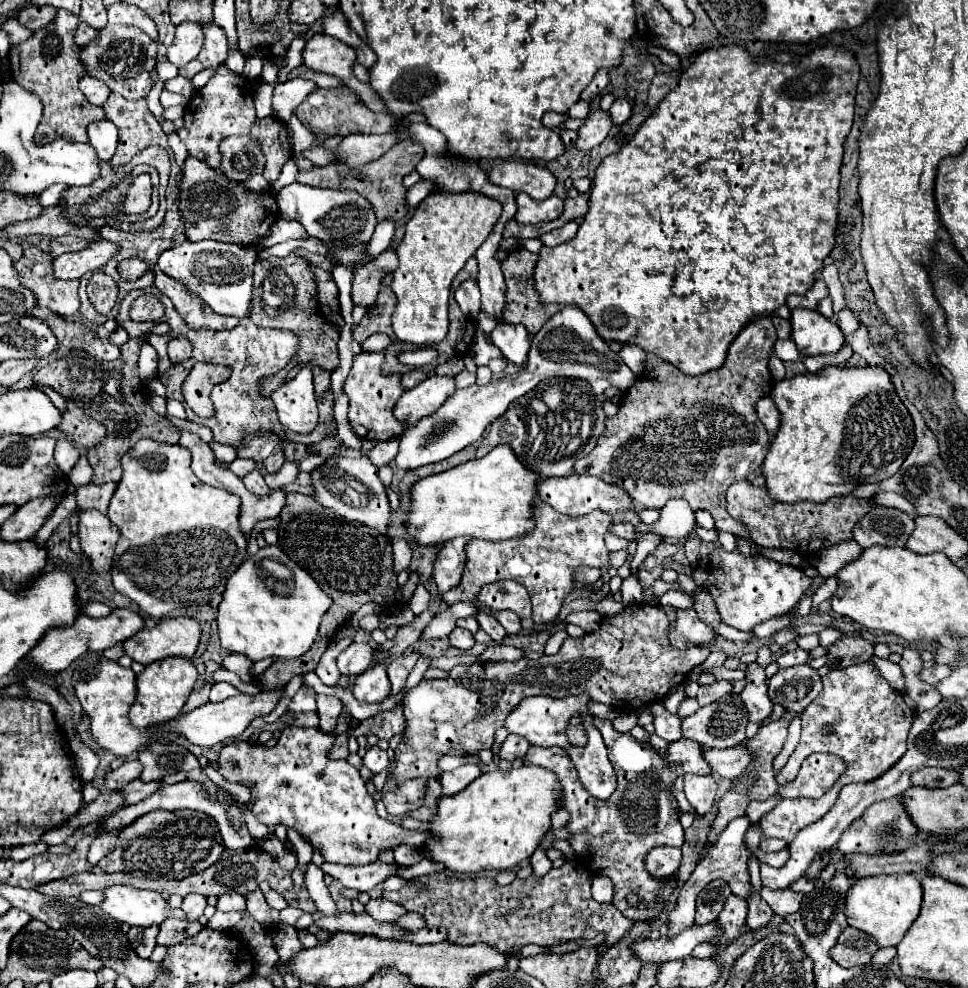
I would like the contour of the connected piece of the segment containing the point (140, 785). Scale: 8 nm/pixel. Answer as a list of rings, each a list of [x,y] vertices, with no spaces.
[[[133,780],[127,784],[127,788],[123,788],[123,792],[127,792],[125,796],[125,804],[135,804],[135,802],[141,802],[145,798],[149,798],[151,794],[155,794],[159,788],[161,788],[160,780],[144,783],[141,780]]]

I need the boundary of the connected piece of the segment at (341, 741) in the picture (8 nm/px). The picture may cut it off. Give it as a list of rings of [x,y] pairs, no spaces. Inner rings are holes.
[[[347,734],[337,736],[335,738],[335,746],[331,748],[331,758],[347,758],[349,750],[347,750]]]

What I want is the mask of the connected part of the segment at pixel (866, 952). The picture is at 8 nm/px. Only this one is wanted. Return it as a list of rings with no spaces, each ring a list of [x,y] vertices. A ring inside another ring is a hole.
[[[847,926],[837,940],[837,946],[831,950],[831,956],[837,964],[851,968],[851,966],[865,966],[871,964],[873,954],[879,950],[879,944],[869,934]]]

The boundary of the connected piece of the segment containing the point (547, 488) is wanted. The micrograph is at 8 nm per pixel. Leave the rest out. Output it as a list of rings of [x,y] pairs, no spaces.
[[[571,474],[571,476],[563,476],[563,478],[547,478],[547,480],[539,482],[537,492],[543,502],[551,504],[555,510],[569,514],[569,516],[583,516],[593,510],[607,512],[607,514],[625,514],[625,512],[633,510],[631,496],[621,486],[611,486],[595,476]]]

